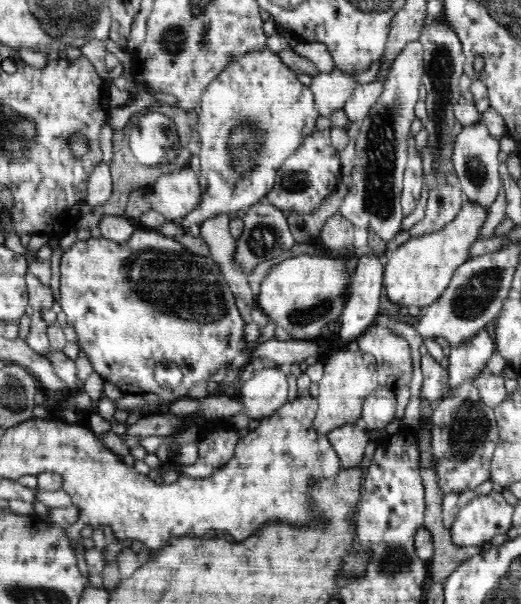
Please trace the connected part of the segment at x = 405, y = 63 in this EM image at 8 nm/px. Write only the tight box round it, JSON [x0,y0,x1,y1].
[337,42,424,242]

